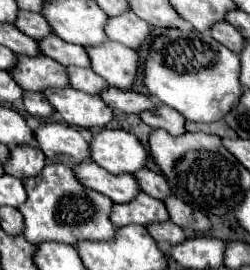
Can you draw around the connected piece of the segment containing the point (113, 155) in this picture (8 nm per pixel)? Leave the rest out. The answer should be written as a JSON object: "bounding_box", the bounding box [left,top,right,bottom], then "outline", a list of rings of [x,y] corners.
{"bounding_box":[89,128,147,174],"outline":[[[103,128],[93,132],[89,146],[91,160],[111,174],[135,174],[137,170],[145,168],[147,152],[127,130]]]}

